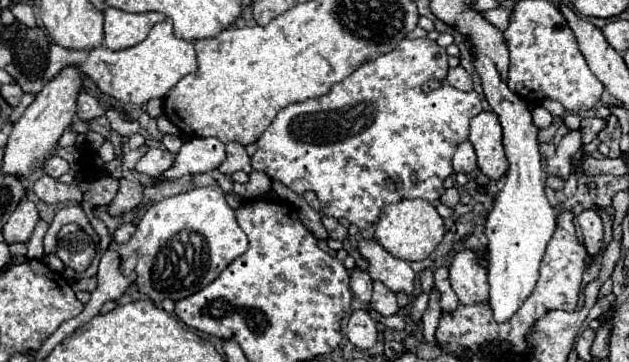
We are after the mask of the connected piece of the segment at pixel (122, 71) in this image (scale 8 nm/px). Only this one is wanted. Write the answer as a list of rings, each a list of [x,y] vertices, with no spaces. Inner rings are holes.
[[[170,21],[156,23],[142,43],[122,51],[110,51],[108,47],[96,47],[92,51],[72,51],[52,43],[50,63],[44,71],[44,79],[48,81],[56,77],[66,65],[78,67],[80,73],[88,75],[102,93],[124,103],[148,103],[150,99],[162,99],[182,77],[198,69],[194,45],[190,41],[178,39],[172,31]]]

